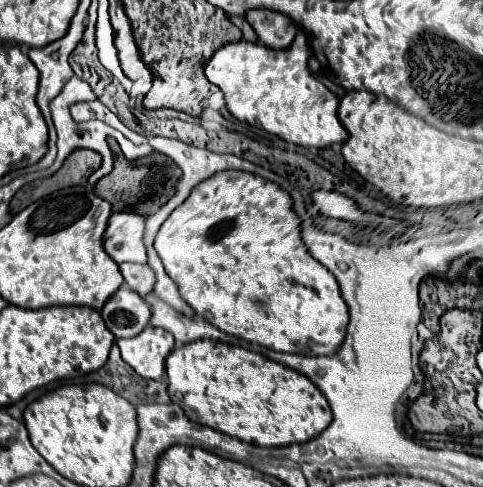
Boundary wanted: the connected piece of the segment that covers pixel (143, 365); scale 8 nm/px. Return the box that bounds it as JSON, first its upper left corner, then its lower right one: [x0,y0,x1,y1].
[117,326,173,380]

